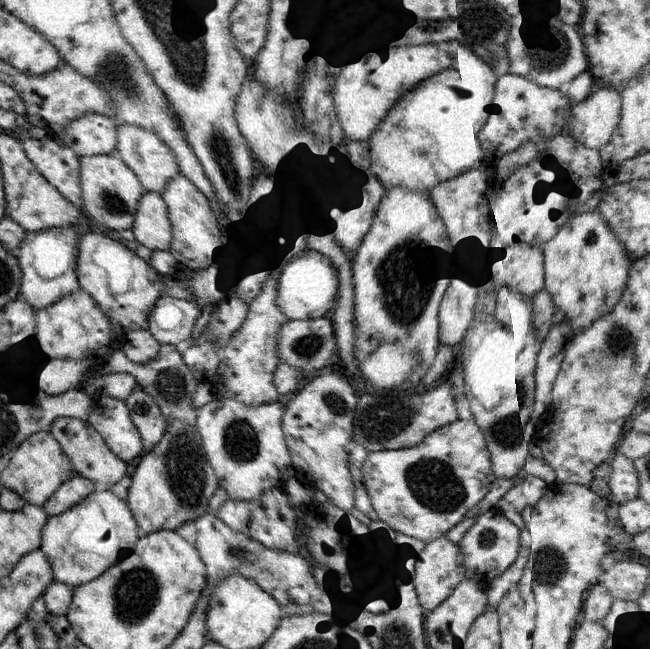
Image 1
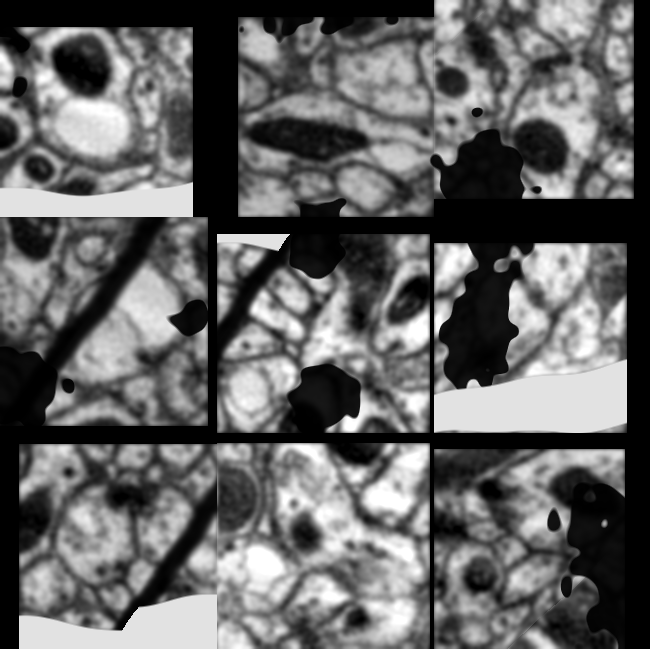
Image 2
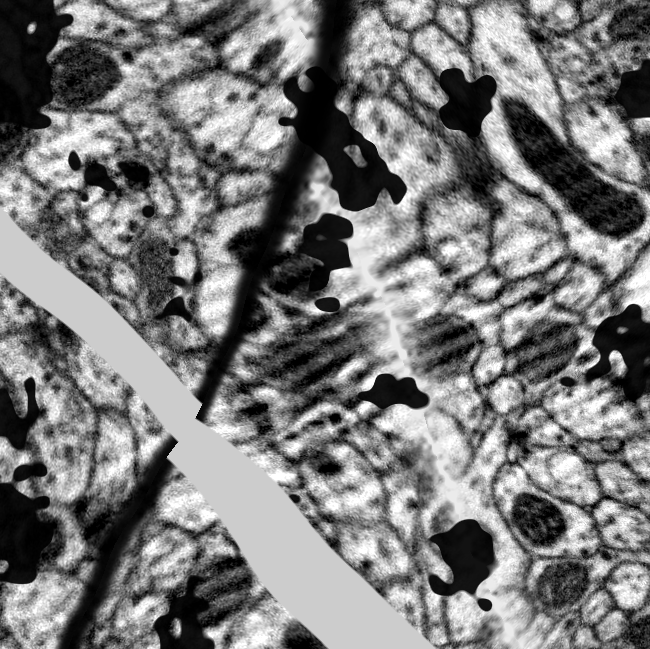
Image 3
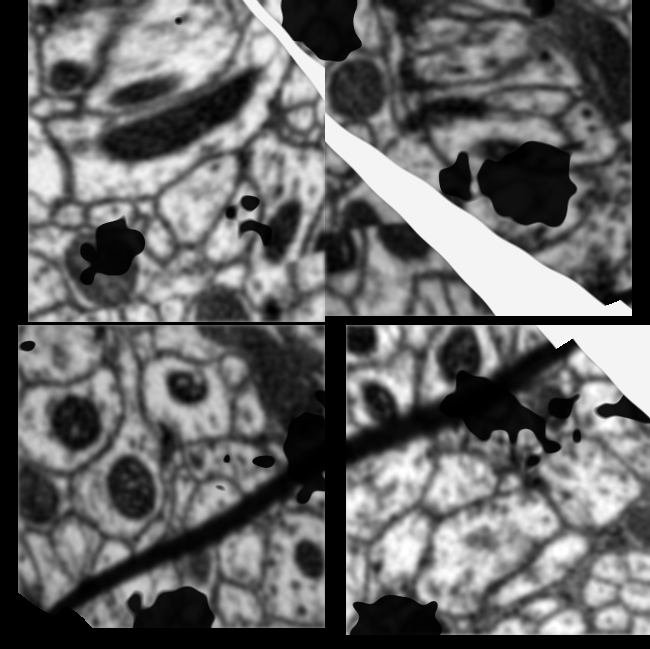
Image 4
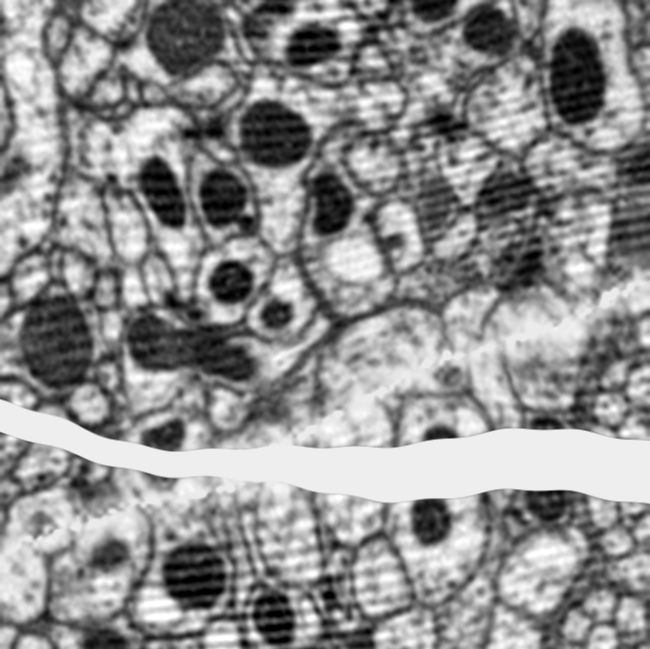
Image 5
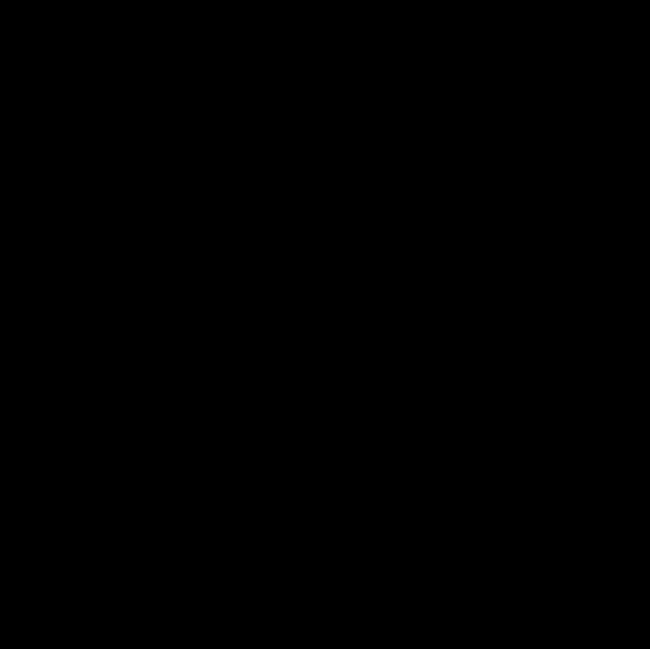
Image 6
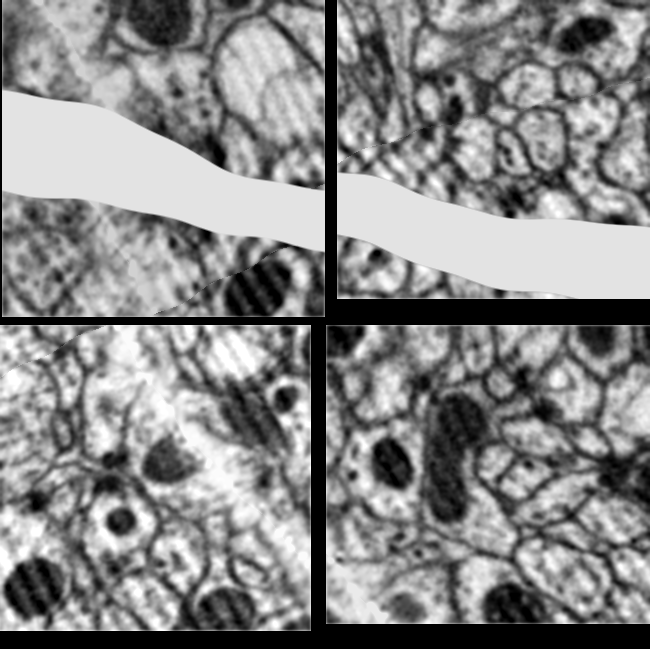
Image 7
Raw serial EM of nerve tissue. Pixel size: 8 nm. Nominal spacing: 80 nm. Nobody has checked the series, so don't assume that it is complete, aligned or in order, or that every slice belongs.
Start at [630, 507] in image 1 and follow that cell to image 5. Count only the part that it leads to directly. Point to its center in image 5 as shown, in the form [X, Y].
[616, 542]

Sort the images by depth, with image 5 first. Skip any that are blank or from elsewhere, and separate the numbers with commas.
5, 4, 3, 2, 7, 1

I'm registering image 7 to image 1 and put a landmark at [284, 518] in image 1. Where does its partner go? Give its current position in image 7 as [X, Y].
[357, 521]

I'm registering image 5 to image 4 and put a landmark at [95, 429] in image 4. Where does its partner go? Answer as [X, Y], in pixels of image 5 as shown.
[128, 550]

